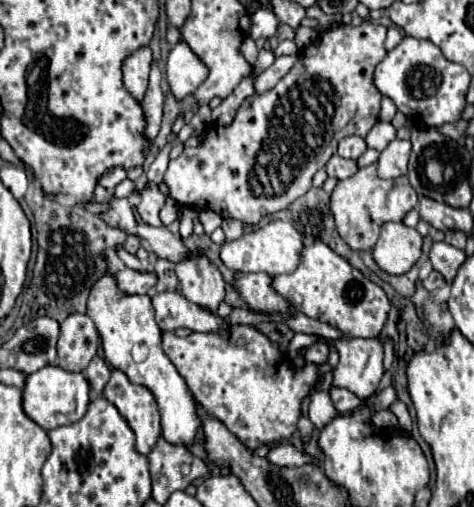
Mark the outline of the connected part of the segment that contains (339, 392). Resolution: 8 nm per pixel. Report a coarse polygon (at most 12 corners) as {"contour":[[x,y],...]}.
{"contour":[[330,388],[338,414],[350,414],[362,400],[346,388]]}

